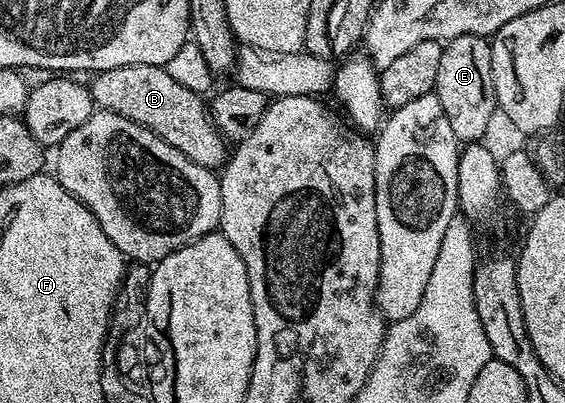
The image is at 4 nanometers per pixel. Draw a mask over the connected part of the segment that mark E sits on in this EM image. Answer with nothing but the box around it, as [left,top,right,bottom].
[433,36,496,144]

